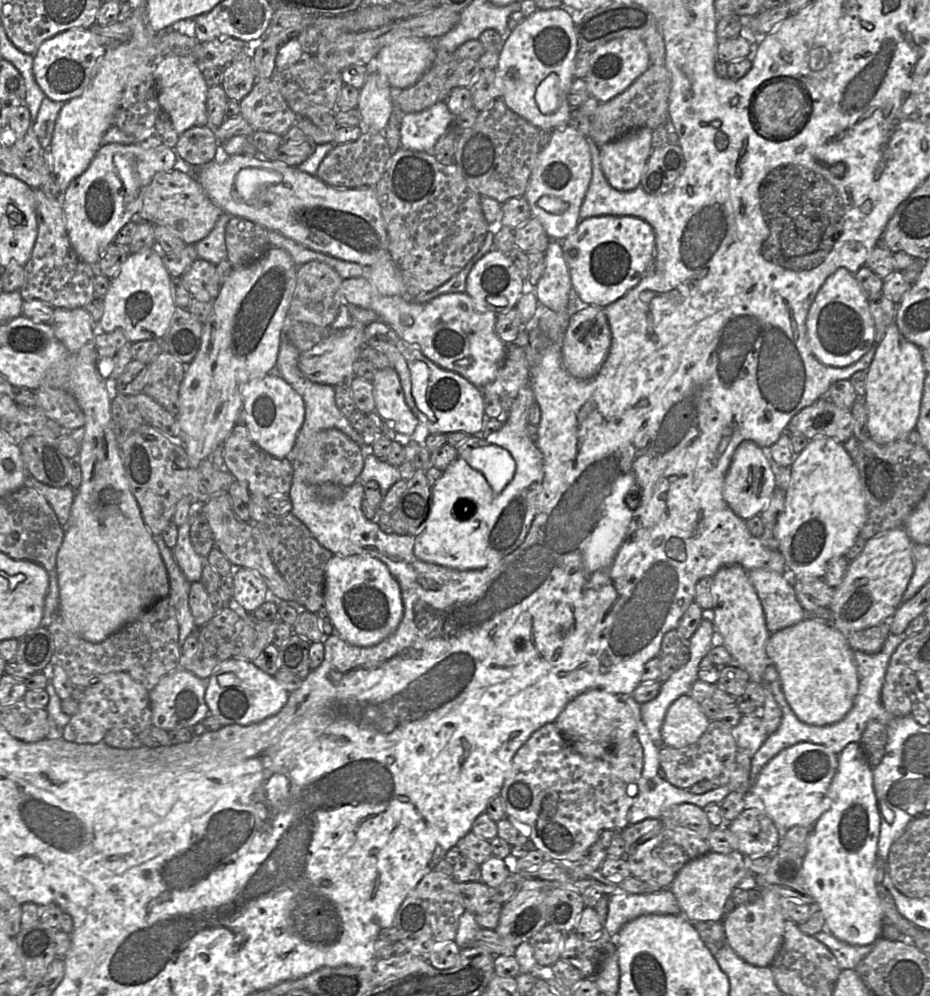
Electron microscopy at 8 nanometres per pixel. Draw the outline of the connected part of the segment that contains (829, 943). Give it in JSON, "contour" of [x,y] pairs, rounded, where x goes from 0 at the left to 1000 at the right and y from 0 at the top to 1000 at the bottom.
{"contour":[[[889,934],[876,938],[874,941],[885,947],[894,955],[904,974],[919,974],[922,968],[940,952],[940,948],[930,950],[914,949],[900,943]]]}

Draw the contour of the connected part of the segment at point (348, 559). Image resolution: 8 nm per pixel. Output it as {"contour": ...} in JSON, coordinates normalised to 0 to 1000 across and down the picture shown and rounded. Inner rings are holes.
{"contour":[[[357,558],[349,572],[347,609],[359,628],[359,637],[386,651],[400,651],[415,644],[434,618],[429,585],[412,564],[398,558]]]}

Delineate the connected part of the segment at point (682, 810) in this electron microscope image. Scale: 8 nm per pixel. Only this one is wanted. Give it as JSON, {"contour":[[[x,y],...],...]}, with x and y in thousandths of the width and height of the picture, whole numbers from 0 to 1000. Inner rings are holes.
{"contour":[[[742,806],[720,809],[710,822],[714,831],[738,831],[756,842],[761,842],[767,832],[756,811]]]}

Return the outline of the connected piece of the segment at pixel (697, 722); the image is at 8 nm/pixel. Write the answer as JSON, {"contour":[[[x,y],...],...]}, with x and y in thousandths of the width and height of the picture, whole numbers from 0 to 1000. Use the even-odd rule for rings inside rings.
{"contour":[[[742,697],[727,702],[718,711],[712,730],[713,749],[732,751],[747,746],[760,733],[763,724]]]}

